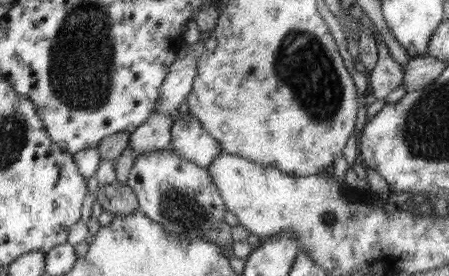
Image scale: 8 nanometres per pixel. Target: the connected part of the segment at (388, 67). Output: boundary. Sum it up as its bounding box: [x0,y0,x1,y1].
[367,39,404,98]

